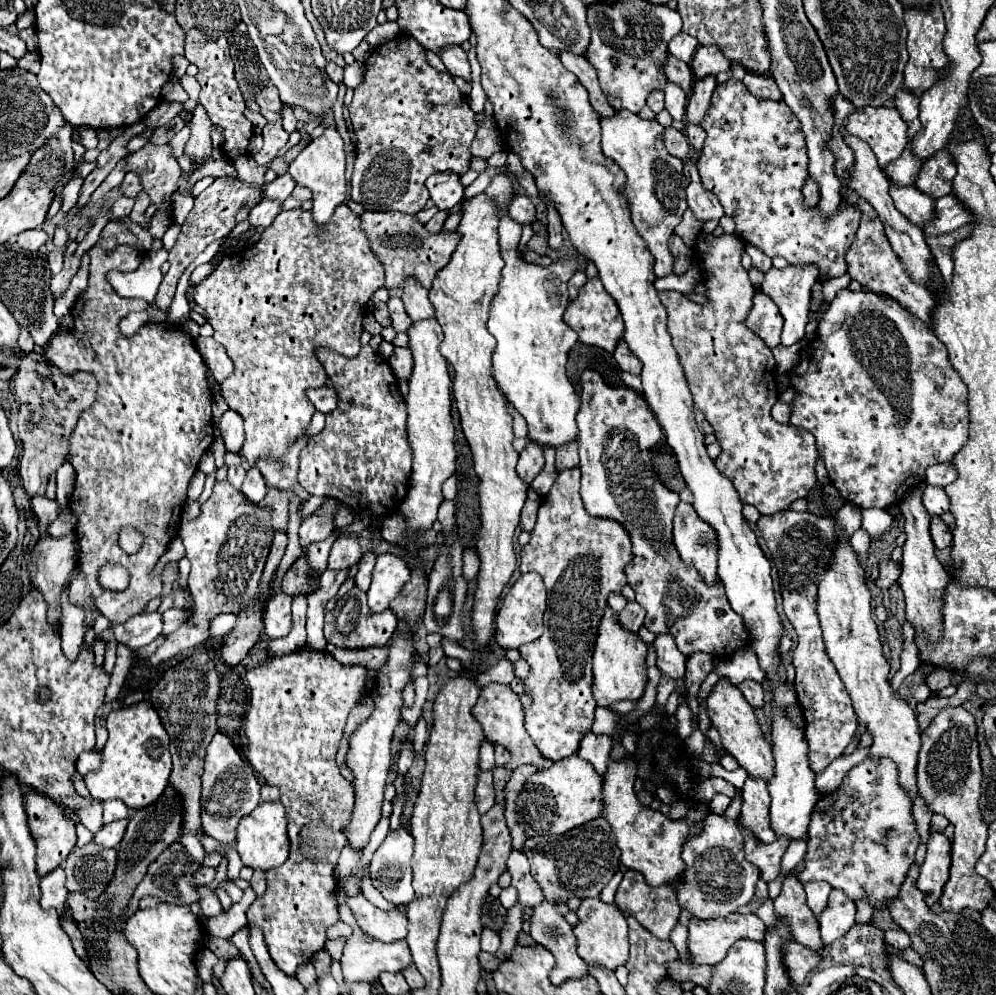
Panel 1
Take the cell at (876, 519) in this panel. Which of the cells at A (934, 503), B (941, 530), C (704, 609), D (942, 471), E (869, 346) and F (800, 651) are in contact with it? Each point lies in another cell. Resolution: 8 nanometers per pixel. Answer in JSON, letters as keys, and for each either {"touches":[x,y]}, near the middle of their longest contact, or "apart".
{"A":"apart","B":"apart","C":"apart","D":"apart","E":{"touches":[875,507]},"F":{"touches":[861,518]}}

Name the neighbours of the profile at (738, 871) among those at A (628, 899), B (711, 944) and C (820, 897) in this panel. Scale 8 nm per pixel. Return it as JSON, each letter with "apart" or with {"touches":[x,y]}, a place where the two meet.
{"A":{"touches":[676,898]},"B":{"touches":[714,918]},"C":"apart"}

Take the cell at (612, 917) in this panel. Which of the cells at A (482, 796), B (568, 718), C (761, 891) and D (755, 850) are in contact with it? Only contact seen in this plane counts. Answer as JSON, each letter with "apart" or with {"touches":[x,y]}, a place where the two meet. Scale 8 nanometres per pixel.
{"A":"apart","B":"apart","C":"apart","D":"apart"}

